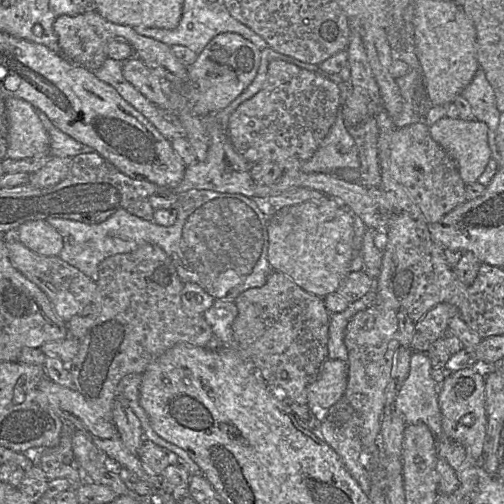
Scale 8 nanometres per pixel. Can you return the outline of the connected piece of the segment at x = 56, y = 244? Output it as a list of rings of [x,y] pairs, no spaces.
[[[46,220],[23,223],[17,228],[17,239],[31,251],[43,256],[59,256],[63,247],[62,236]]]

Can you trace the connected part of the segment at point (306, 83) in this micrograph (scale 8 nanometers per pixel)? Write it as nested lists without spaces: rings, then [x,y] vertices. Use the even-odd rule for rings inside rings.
[[[272,60],[261,90],[230,115],[227,133],[236,151],[250,164],[273,161],[282,167],[283,173],[297,171],[313,156],[334,124],[340,97],[340,87],[332,80],[286,61]]]

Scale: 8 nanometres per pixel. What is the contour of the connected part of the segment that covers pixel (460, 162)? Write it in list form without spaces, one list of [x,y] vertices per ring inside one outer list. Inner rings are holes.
[[[444,117],[431,125],[429,127],[429,132],[431,137],[454,159],[463,182],[467,185],[477,181],[491,158],[491,149],[488,144],[487,125],[476,119],[466,121],[460,118]]]

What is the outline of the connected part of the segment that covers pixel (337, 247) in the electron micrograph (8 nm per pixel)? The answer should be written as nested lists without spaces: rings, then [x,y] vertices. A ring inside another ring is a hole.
[[[327,195],[276,210],[268,220],[268,236],[268,261],[271,268],[287,275],[303,290],[321,298],[337,290],[349,272],[350,263],[355,255],[352,218],[338,205],[335,198]]]

